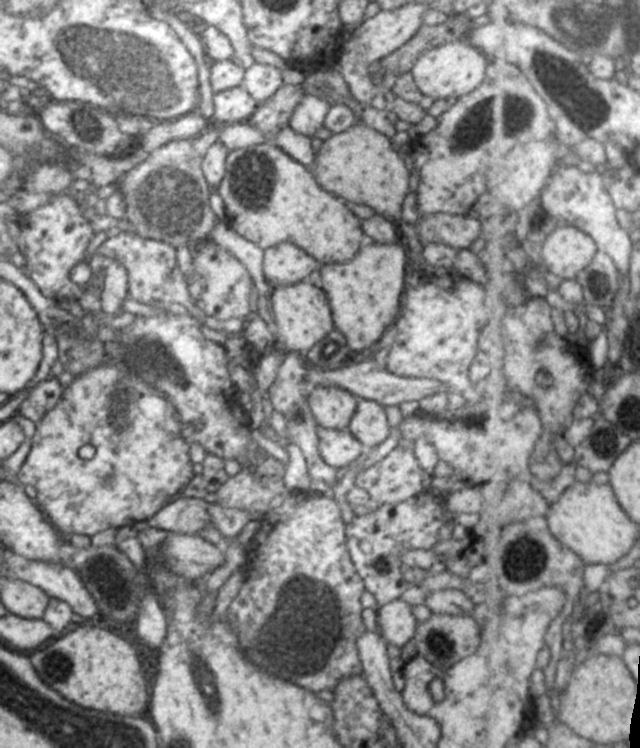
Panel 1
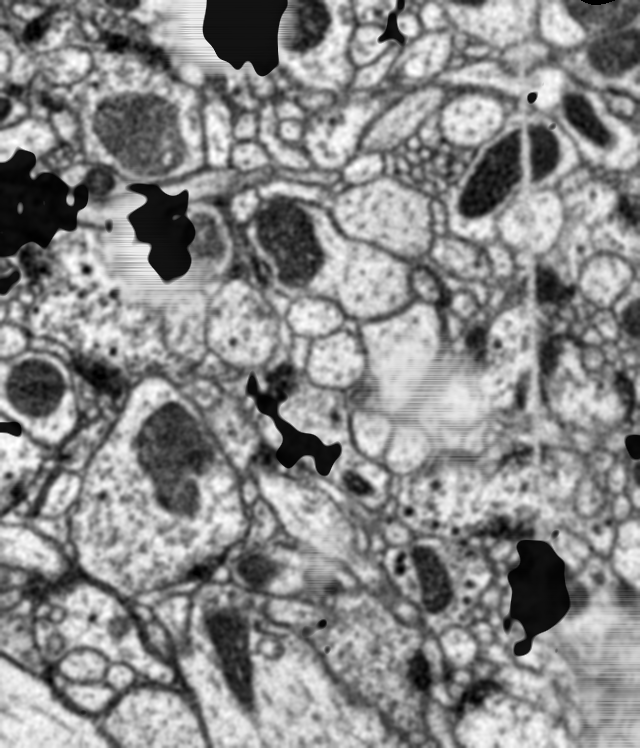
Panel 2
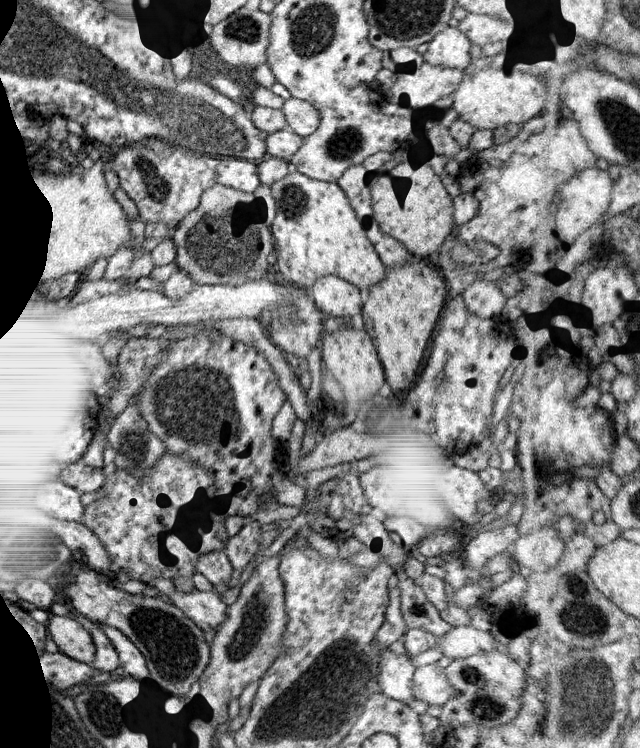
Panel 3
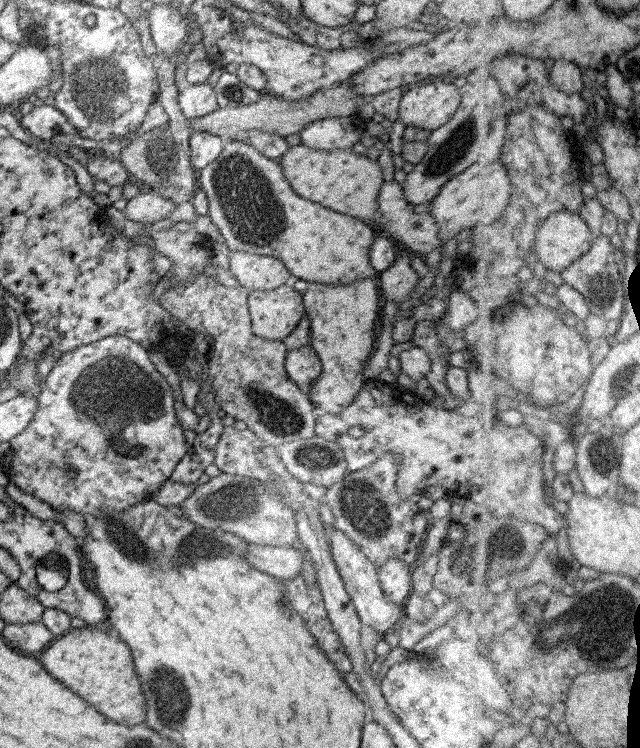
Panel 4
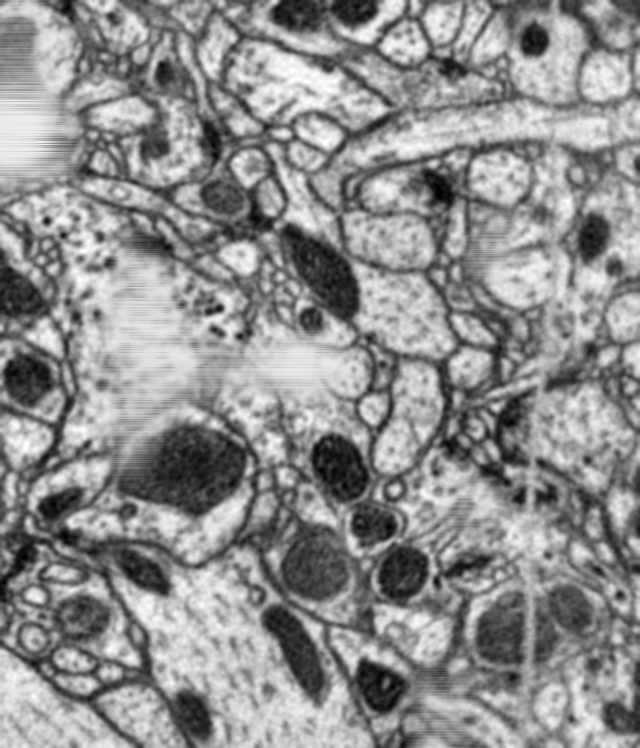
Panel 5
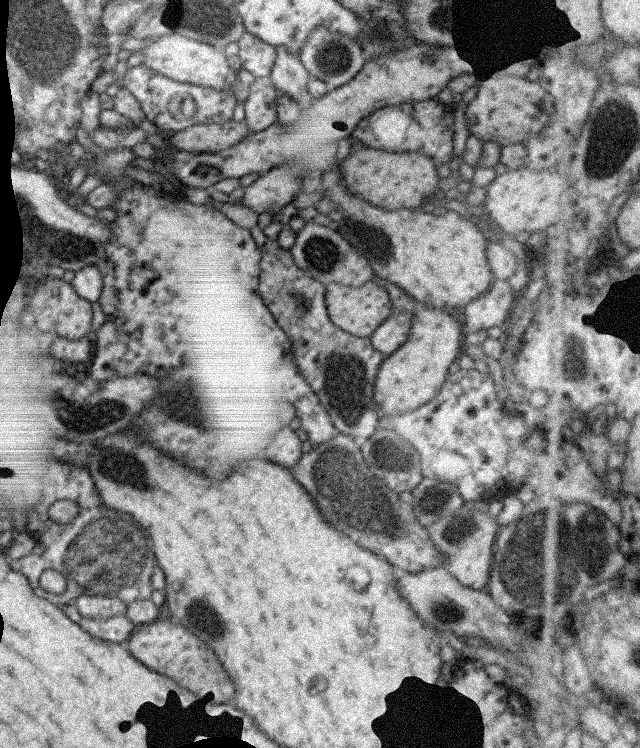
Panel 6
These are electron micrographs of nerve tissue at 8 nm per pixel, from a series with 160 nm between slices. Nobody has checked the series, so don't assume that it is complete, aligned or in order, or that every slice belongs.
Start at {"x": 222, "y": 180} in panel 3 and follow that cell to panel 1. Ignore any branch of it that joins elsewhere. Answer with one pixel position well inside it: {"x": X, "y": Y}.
{"x": 188, "y": 126}

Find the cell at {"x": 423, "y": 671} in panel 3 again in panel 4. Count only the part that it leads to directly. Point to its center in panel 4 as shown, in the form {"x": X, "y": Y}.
{"x": 395, "y": 577}

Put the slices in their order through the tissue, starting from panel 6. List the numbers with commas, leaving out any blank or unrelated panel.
6, 5, 4, 2, 1, 3

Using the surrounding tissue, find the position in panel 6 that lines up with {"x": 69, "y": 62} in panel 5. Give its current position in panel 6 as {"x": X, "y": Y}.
{"x": 76, "y": 0}

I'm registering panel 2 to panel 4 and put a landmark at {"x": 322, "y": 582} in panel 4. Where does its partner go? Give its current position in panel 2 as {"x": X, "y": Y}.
{"x": 387, "y": 632}

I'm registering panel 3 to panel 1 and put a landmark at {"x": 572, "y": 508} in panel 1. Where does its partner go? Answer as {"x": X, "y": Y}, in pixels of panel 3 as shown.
{"x": 620, "y": 567}

